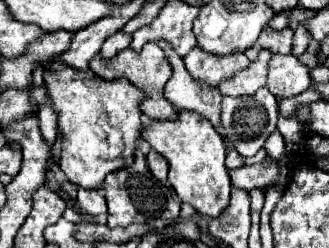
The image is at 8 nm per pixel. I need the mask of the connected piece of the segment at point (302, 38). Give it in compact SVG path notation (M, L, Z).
M298 24L298 28L294 30L294 50L292 50L292 54L294 54L294 56L300 56L300 54L306 50L306 46L310 44L310 40L312 40L312 36L310 36L310 32L306 30L306 26Z

